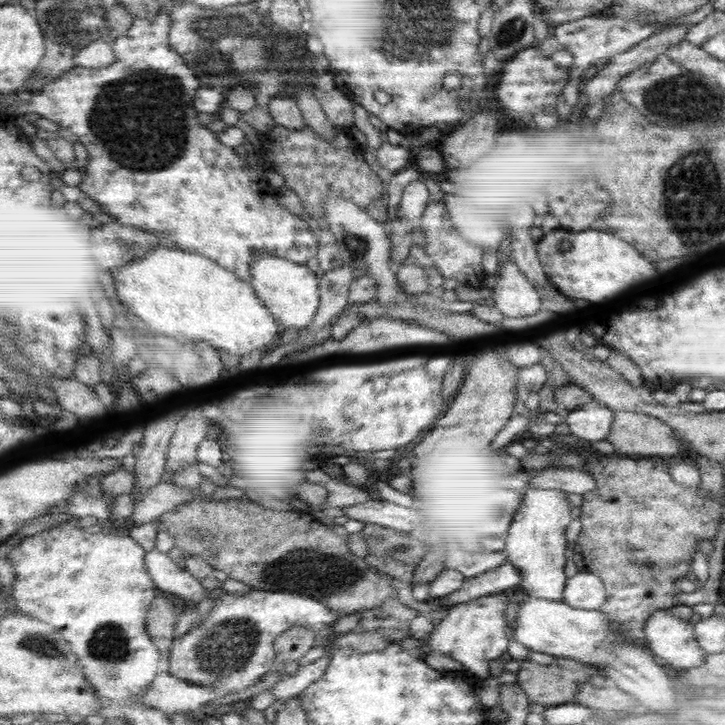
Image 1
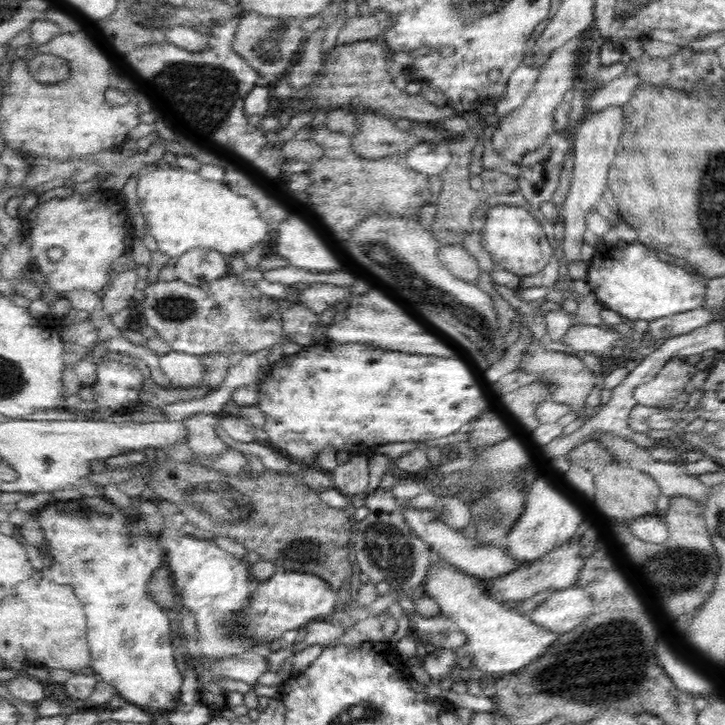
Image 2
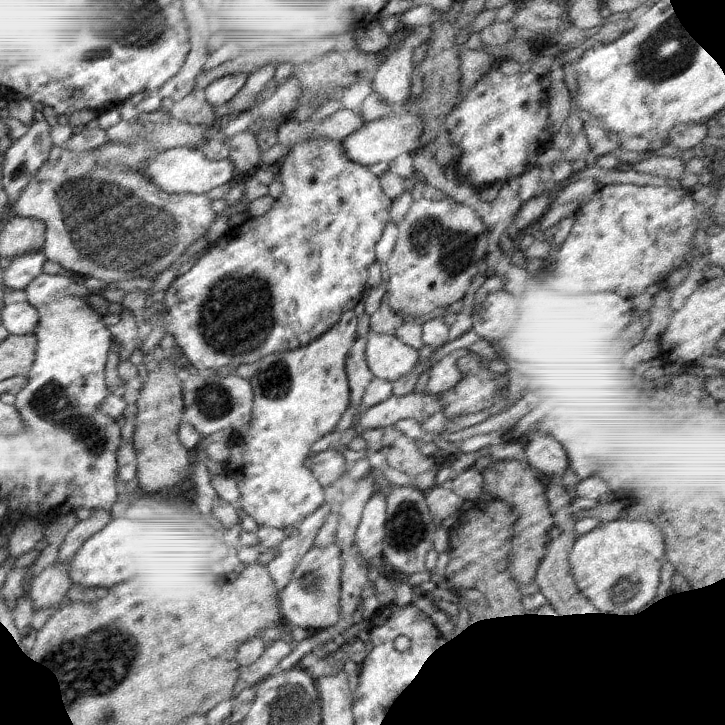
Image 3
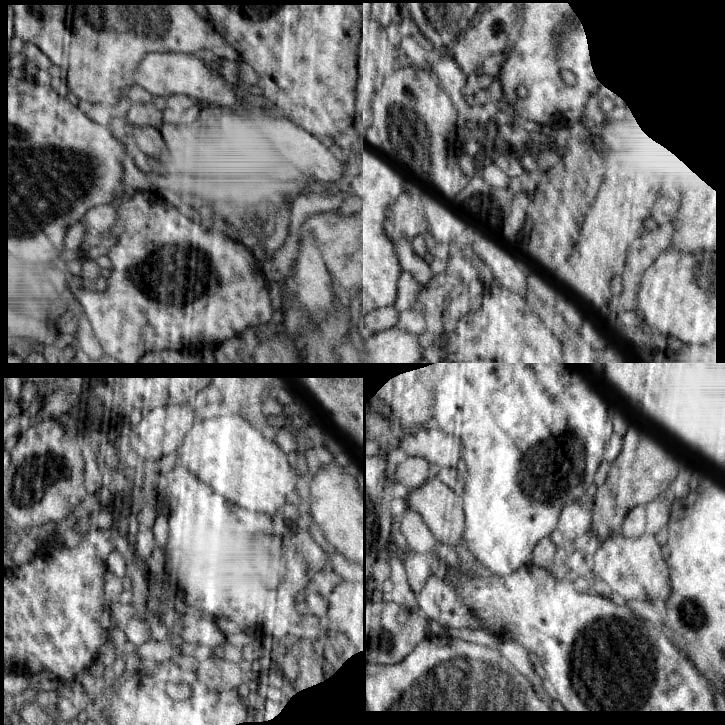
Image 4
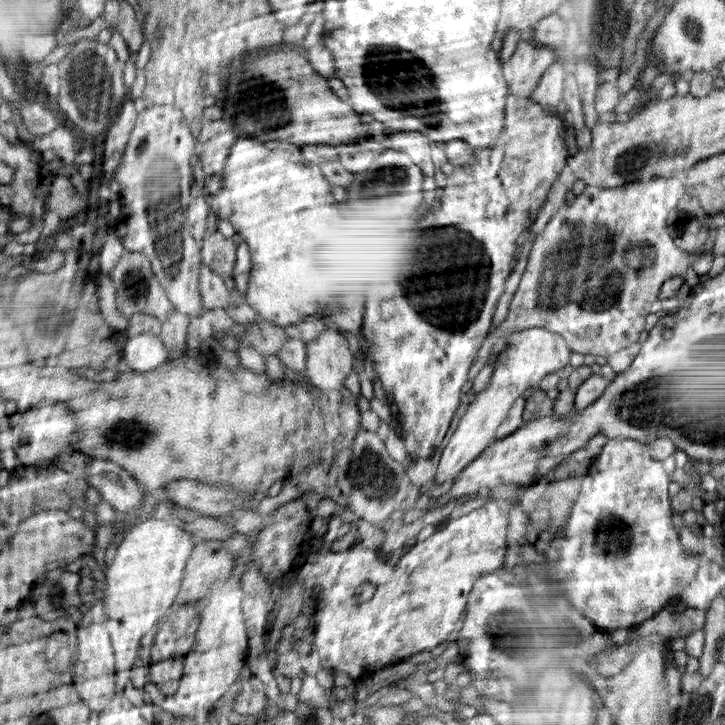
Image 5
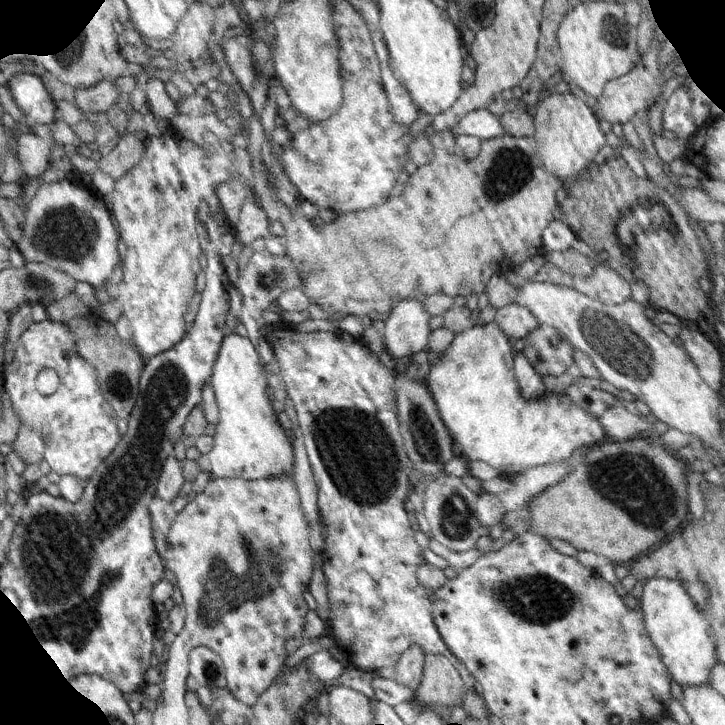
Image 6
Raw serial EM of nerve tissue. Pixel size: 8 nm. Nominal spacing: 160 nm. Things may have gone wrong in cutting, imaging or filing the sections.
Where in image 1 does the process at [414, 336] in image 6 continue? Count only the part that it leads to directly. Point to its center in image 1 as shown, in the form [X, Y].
[294, 295]

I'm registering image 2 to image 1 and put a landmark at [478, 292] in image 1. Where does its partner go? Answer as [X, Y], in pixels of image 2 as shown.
[518, 302]

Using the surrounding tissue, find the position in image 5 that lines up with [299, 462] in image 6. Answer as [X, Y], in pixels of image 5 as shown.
[504, 307]

